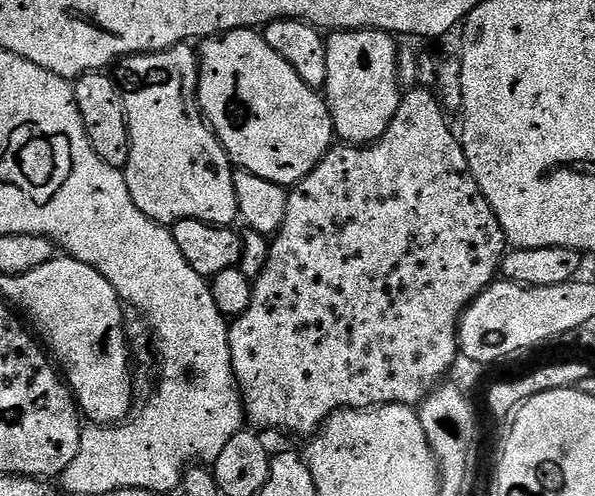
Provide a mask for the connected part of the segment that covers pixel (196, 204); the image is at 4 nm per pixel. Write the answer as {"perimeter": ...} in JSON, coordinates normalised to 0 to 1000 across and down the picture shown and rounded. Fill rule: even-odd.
{"perimeter":[[[303,87],[279,103],[213,111],[195,137],[193,157],[203,179],[220,276],[220,317],[207,341],[213,381],[220,381],[220,405],[227,405],[227,413],[262,450],[289,454],[309,442],[326,442],[363,458],[392,458],[402,442],[392,363],[395,339],[331,210],[333,105],[321,97],[318,87]]]}

